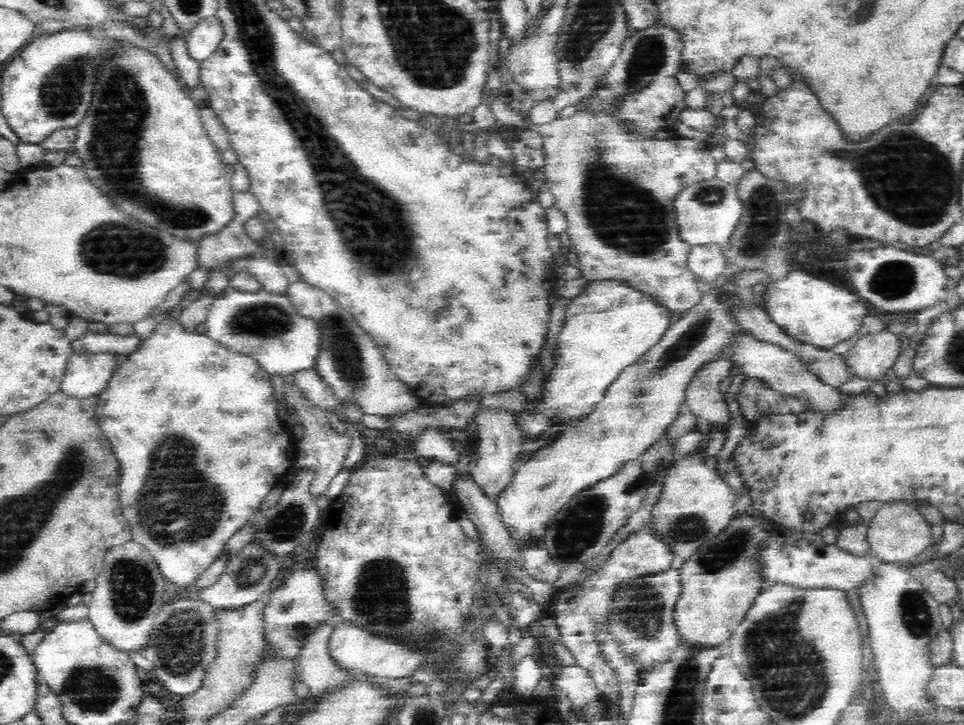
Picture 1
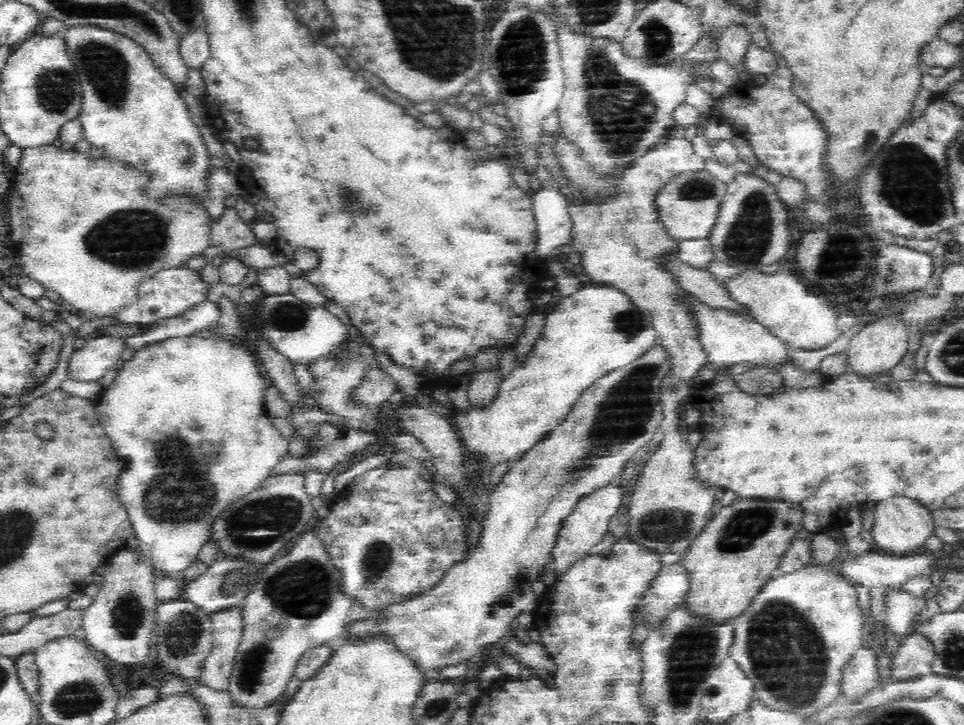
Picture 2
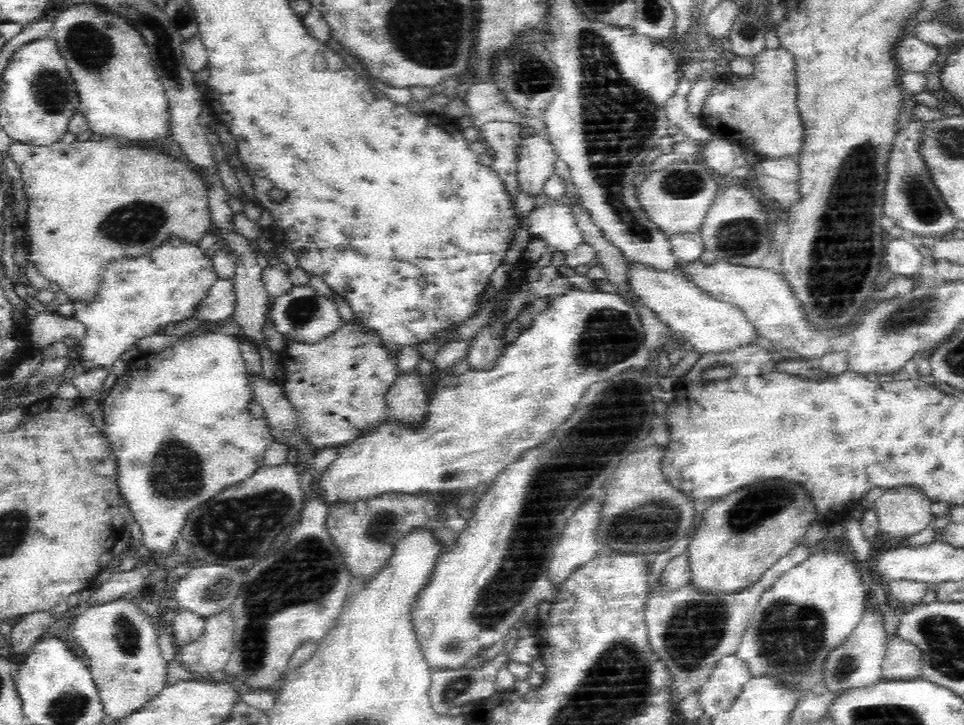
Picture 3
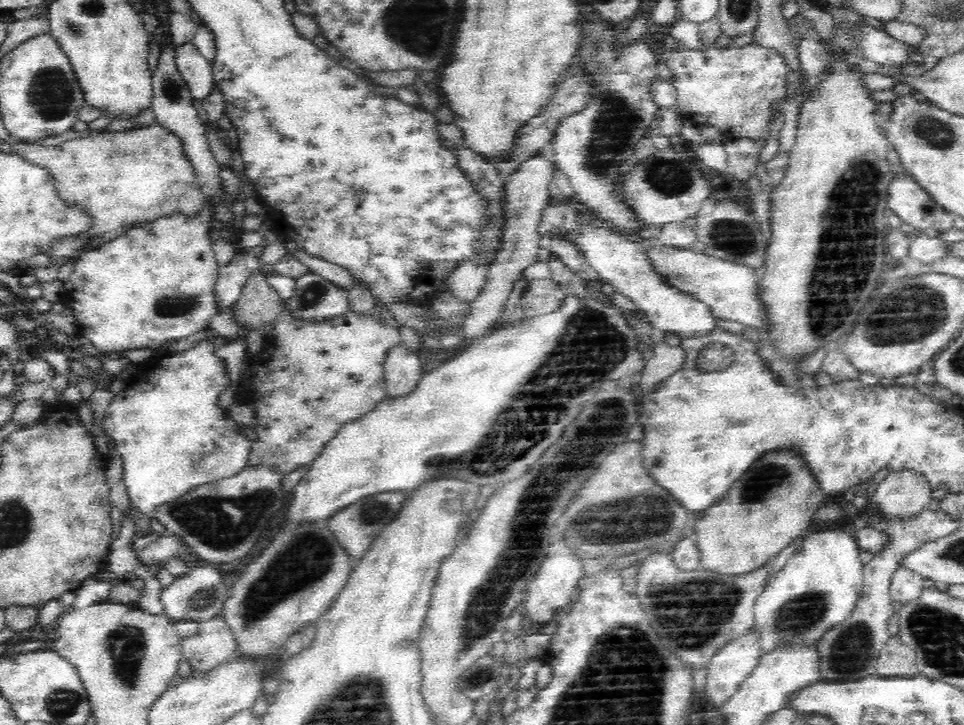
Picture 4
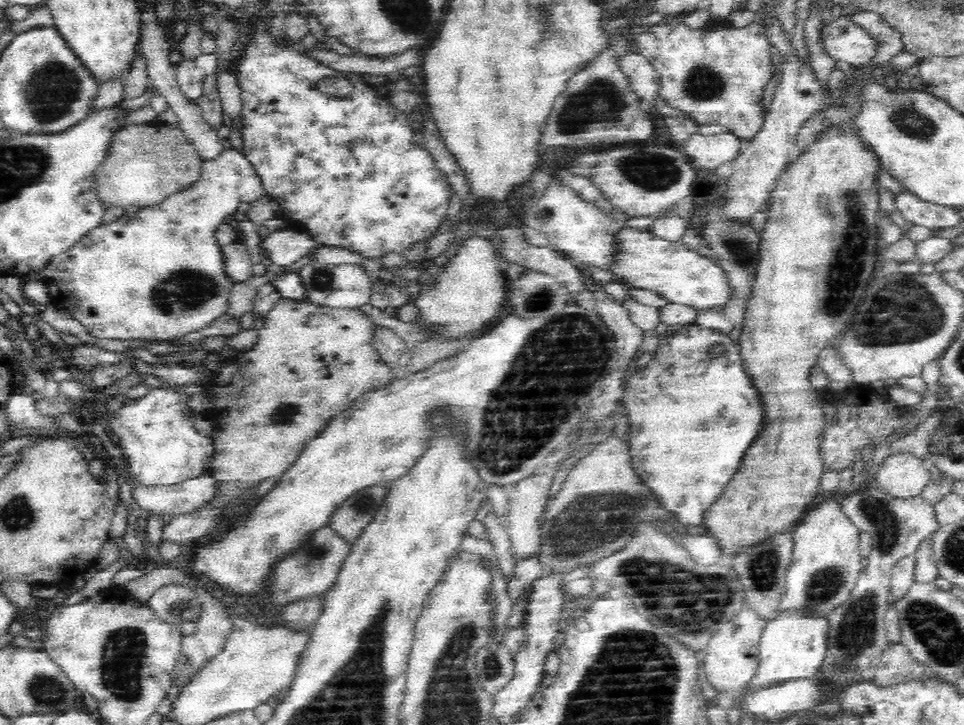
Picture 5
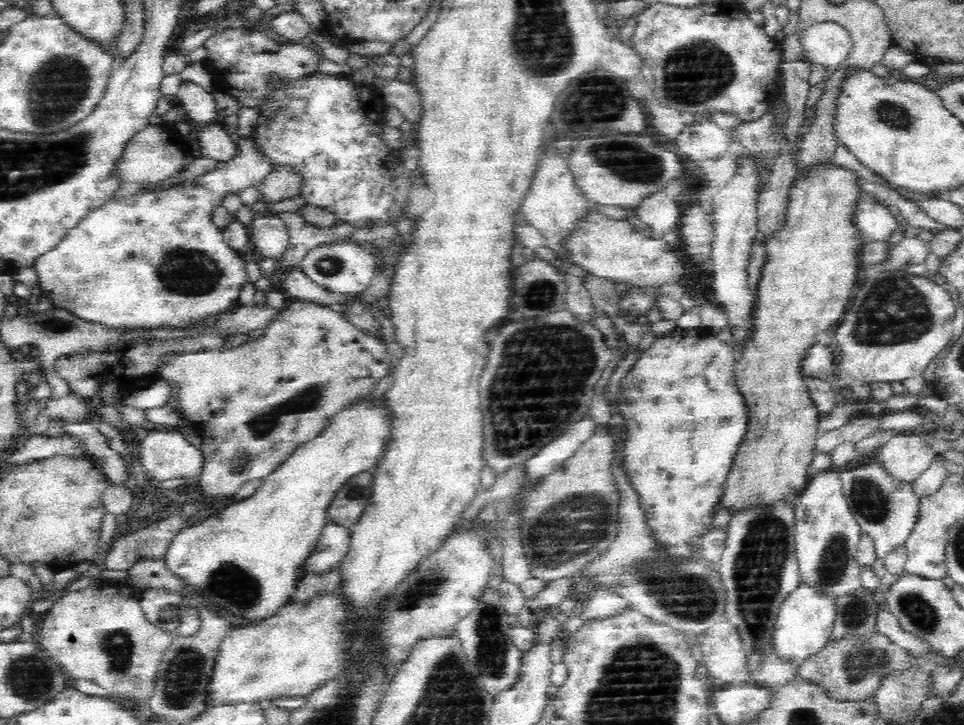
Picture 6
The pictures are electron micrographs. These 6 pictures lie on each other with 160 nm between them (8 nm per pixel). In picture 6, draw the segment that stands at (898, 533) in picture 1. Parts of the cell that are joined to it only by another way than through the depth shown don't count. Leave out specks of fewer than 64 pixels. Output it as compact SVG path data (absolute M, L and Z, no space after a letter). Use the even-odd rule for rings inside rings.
M914 431L890 438L879 448L877 454L888 473L910 484L924 470L930 468L937 456L932 444L928 442L928 434Z

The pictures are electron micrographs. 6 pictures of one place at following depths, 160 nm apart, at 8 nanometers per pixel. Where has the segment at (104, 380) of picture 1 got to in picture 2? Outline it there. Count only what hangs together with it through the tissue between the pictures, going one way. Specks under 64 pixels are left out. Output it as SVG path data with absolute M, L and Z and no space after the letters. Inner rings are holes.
M124 336L89 337L71 356L68 366L69 378L92 382L100 380L120 360L126 348Z

